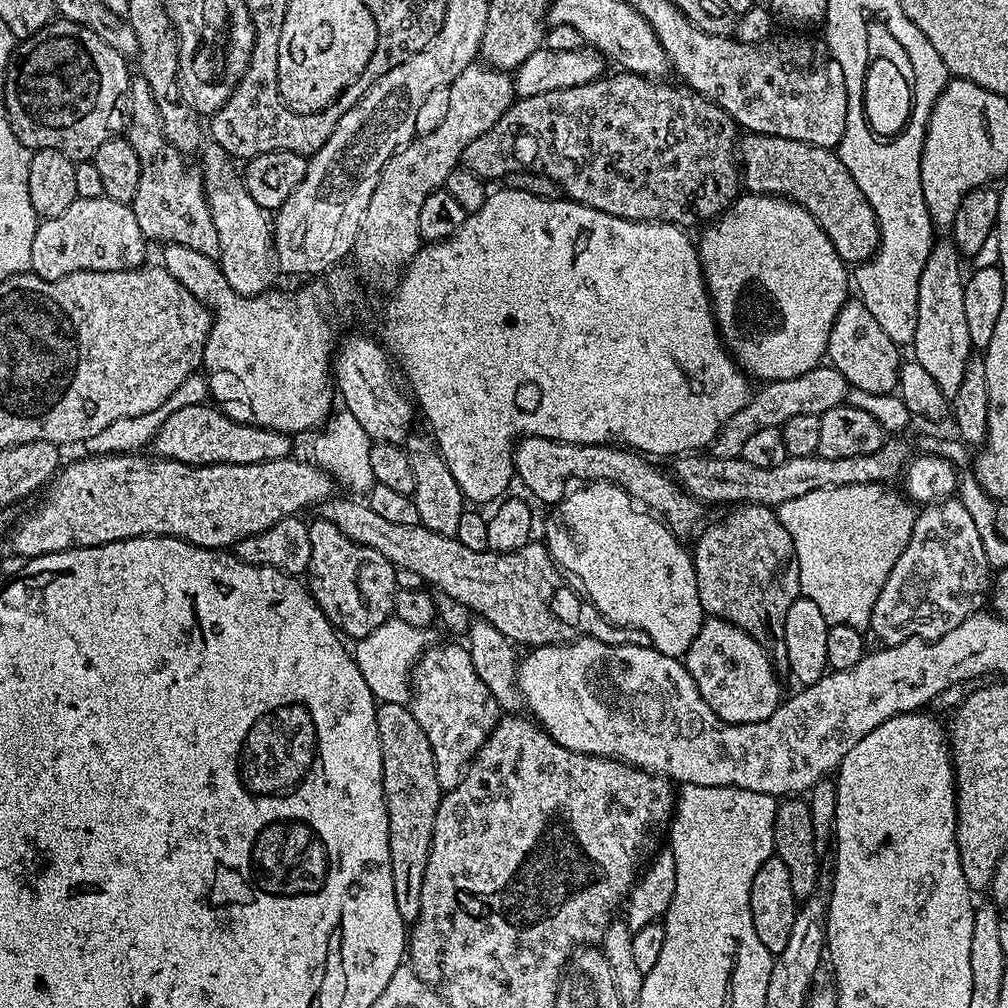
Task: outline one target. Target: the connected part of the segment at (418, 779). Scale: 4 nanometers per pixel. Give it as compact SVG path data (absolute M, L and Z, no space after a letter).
M380 704L376 709L376 721L382 750L394 902L405 925L410 926L418 918L418 910L422 910L422 878L426 878L426 862L430 862L434 818L438 814L442 789L430 738L422 734L422 726L418 726L418 718L414 718L411 707L408 704Z

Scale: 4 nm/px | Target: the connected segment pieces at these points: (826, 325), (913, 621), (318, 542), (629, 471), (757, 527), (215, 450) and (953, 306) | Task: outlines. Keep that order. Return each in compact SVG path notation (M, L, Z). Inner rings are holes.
M744 194L733 200L724 209L722 215L711 221L704 230L700 240L698 236L698 251L700 265L704 271L704 284L708 287L708 299L711 300L712 312L716 315L716 328L720 332L720 339L724 341L724 347L731 352L733 360L749 377L755 378L757 376L760 382L798 378L798 374L806 374L810 370L821 367L828 350L830 330L836 324L842 306L850 299L850 293L848 293L848 288L850 292L849 265L845 264L844 260L836 253L830 238L826 238L822 226L818 226L815 218L801 204L795 204L793 200L783 196Z
M956 499L938 500L917 511L910 542L906 550L902 550L902 558L894 562L894 570L890 570L890 578L886 578L886 586L882 586L882 594L878 594L878 602L874 602L874 610L868 619L870 632L880 639L881 645L901 644L917 638L937 640L942 634L954 630L954 626L961 624L967 616L985 607L990 592L988 552L971 510Z
M313 519L308 524L310 562L306 587L326 614L332 627L345 637L359 638L378 630L393 615L396 606L396 570L378 550L355 544L336 524L329 520Z
M524 436L514 448L515 475L542 503L548 504L547 506L560 503L562 499L560 484L610 480L642 501L649 512L659 514L673 532L683 534L690 531L692 527L695 529L701 523L701 501L688 495L669 473L667 476L656 464L659 463L645 458L635 450L629 450L624 446L613 446L611 443L564 444L561 440ZM571 480L576 481L571 482Z
M737 504L725 512L728 513L718 517L713 524L705 523L699 529L700 537L697 538L696 545L691 545L690 548L702 610L709 617L730 622L750 634L750 638L754 638L754 642L762 646L777 673L787 673L788 659L784 637L786 610L790 610L794 601L801 599L798 558L794 542L790 538L790 530L782 526L779 515L767 504Z
M205 402L174 410L174 414L170 414L156 431L150 448L159 459L183 464L257 464L289 459L293 455L292 440L289 433L243 424Z
M937 239L932 246L930 258L926 258L926 266L922 266L922 278L918 278L918 326L914 330L914 338L910 345L911 355L938 382L938 390L946 398L958 394L958 386L962 386L962 374L966 374L966 366L974 349L970 342L970 330L966 327L966 305L964 302L965 273L960 273L962 257L951 239Z

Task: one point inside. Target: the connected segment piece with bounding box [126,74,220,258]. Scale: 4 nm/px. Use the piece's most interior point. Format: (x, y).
(170, 205)

